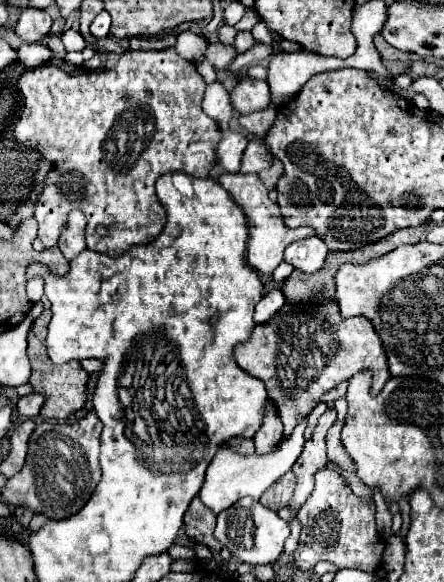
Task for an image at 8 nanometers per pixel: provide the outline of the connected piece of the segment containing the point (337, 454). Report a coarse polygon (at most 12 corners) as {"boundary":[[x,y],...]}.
{"boundary":[[337,420],[327,434],[327,458],[355,472],[355,464],[341,444],[343,422]]}

